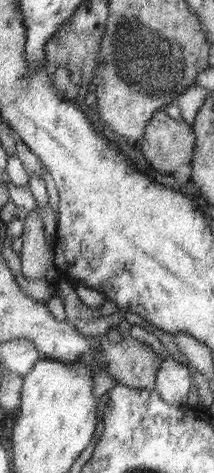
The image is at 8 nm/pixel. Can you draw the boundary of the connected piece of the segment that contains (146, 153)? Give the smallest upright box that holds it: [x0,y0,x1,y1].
[137,111,196,175]

